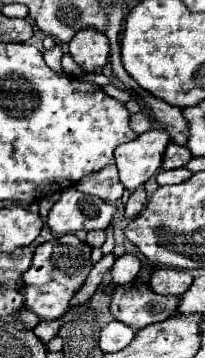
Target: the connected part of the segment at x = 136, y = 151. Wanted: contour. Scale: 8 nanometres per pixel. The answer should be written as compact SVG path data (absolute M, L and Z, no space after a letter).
M149 130L129 144L121 144L115 150L115 164L119 178L127 190L137 190L159 168L171 136L167 130Z

